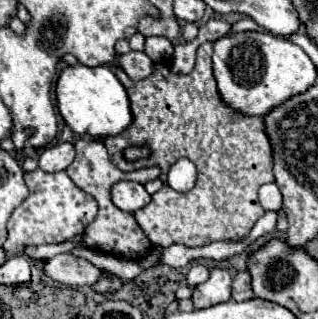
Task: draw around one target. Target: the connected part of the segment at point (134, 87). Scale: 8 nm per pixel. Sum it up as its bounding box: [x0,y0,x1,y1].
[104,43,274,247]

